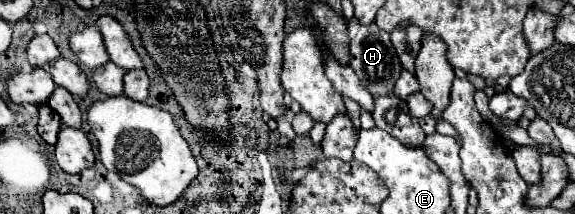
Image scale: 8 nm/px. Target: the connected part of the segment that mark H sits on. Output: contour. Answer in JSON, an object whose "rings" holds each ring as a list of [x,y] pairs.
{"rings":[[[356,19],[348,21],[348,37],[350,37],[350,67],[358,73],[362,85],[376,95],[392,95],[394,81],[398,81],[398,73],[402,73],[402,65],[398,61],[396,49],[390,41],[390,35],[382,33],[376,23],[360,25]]]}

